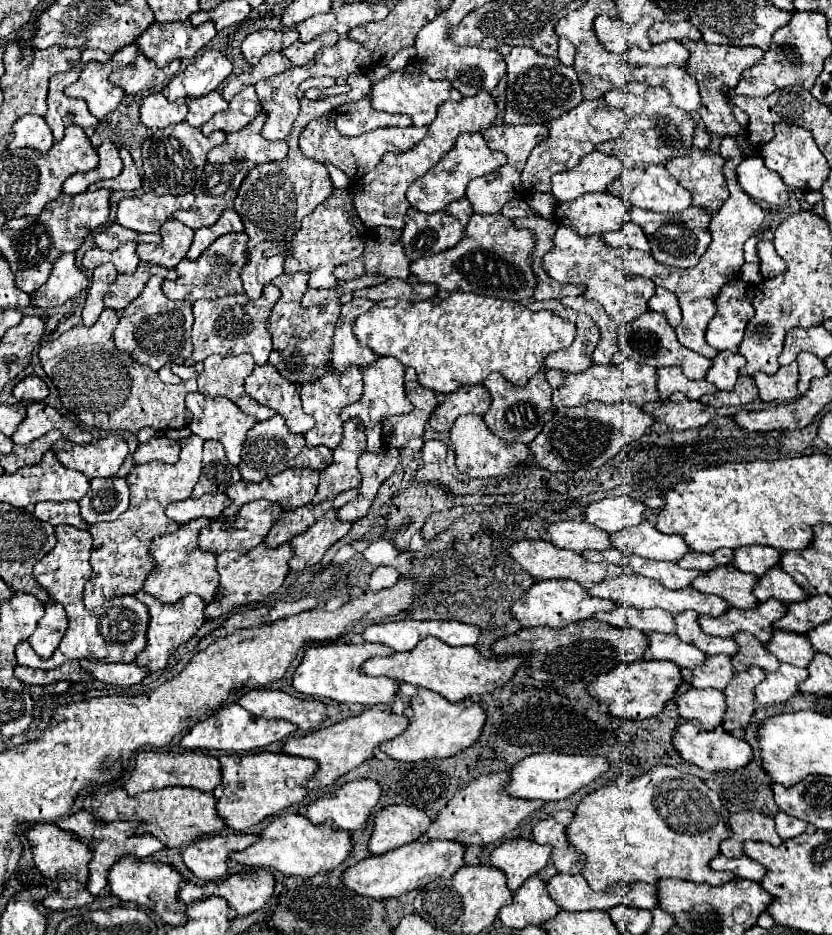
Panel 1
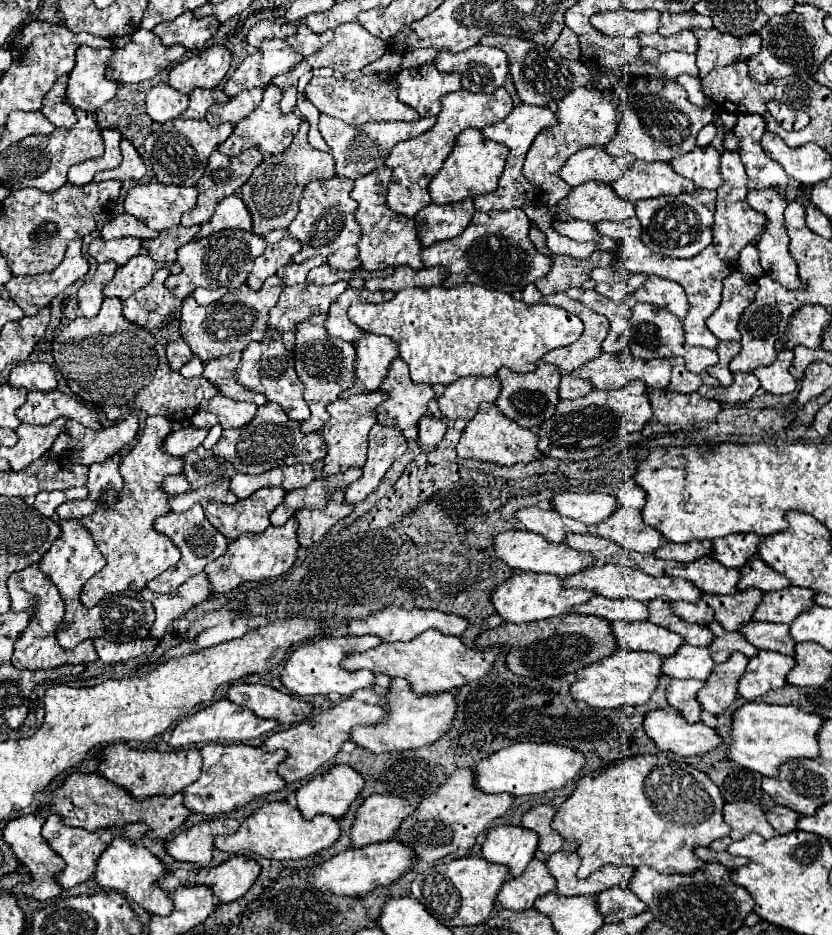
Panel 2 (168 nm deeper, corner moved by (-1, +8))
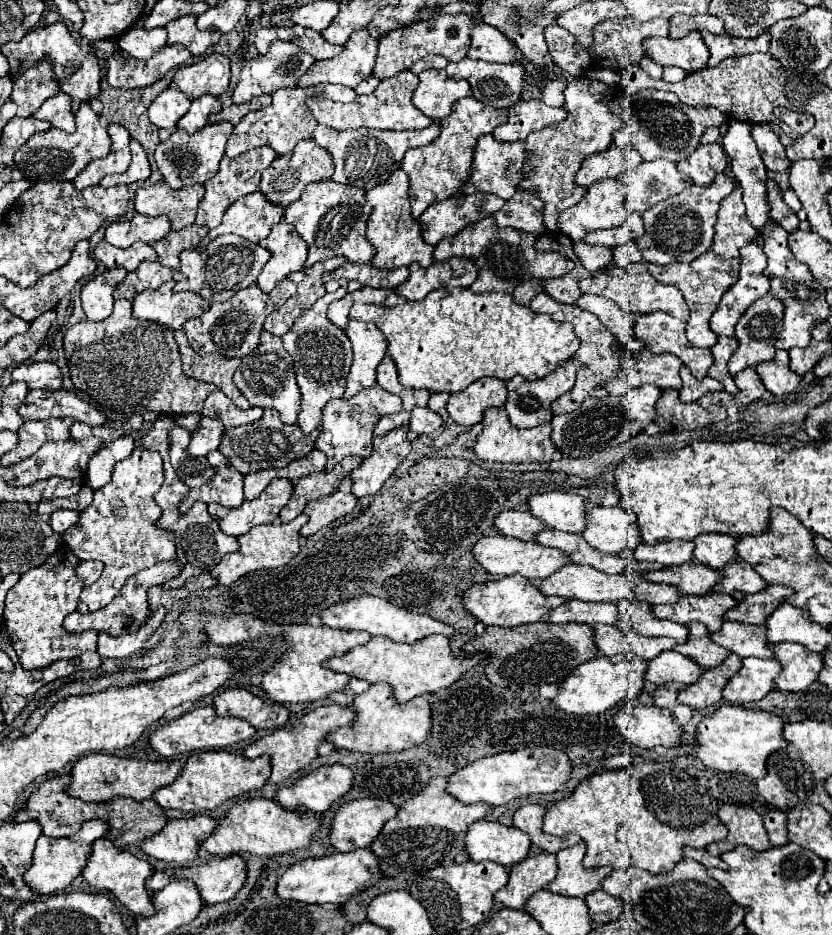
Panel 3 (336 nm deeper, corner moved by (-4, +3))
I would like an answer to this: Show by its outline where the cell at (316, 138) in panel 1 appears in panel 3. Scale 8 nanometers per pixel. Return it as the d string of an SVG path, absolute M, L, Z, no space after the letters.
M431 123L419 131L375 131L375 129L353 129L353 131L335 131L325 125L317 125L313 139L333 155L337 183L355 185L361 189L371 189L389 179L389 175L399 169L401 159L409 147L423 147L437 139L441 127Z

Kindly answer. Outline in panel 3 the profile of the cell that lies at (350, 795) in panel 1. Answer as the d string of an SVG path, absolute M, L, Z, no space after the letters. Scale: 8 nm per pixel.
M345 765L321 767L295 785L281 787L275 801L289 811L325 813L337 799L351 791L353 773Z

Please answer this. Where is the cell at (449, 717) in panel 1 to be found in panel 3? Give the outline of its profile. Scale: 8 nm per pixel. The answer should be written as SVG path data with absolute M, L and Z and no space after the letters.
M375 683L369 687L369 691L357 695L353 709L357 711L355 725L349 729L341 727L335 733L327 735L327 741L331 741L337 749L343 747L359 753L395 753L421 745L423 741L427 741L427 735L431 735L431 703L425 697L415 697L407 703L397 703L397 699L393 697L393 689L385 683Z

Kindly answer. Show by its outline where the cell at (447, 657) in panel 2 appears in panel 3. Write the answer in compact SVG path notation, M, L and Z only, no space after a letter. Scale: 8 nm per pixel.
M431 635L411 645L395 643L387 637L373 637L367 645L355 647L353 651L341 657L331 657L329 661L325 661L325 665L331 671L347 673L351 677L365 679L369 683L389 683L395 691L395 699L407 703L419 695L435 693L439 689L451 687L455 681L459 681L459 677L463 677L467 671L471 671L481 661L485 661L483 655L479 659L477 655L475 657L455 657L449 647L449 639L445 635Z

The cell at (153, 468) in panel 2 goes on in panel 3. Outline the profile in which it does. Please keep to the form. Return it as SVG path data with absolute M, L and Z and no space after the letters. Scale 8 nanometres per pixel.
M135 447L131 457L115 465L111 483L95 491L93 503L85 511L81 511L79 521L65 531L63 539L79 559L99 559L105 563L103 575L93 585L81 591L77 603L79 613L85 615L109 605L119 589L123 589L127 579L141 569L147 569L149 565L155 565L159 561L177 561L173 533L155 527L155 521L161 517L161 507L153 497L159 491L161 483L161 455L149 449Z

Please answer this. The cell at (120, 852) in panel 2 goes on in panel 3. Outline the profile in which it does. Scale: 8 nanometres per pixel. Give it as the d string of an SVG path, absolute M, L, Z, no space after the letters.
M99 839L99 841L95 841L91 857L89 857L89 863L83 869L83 879L91 887L95 887L99 891L113 893L137 917L151 917L155 913L155 909L151 905L151 895L145 889L145 881L151 875L153 875L153 867L145 859L139 859L137 855L115 847L111 839Z

